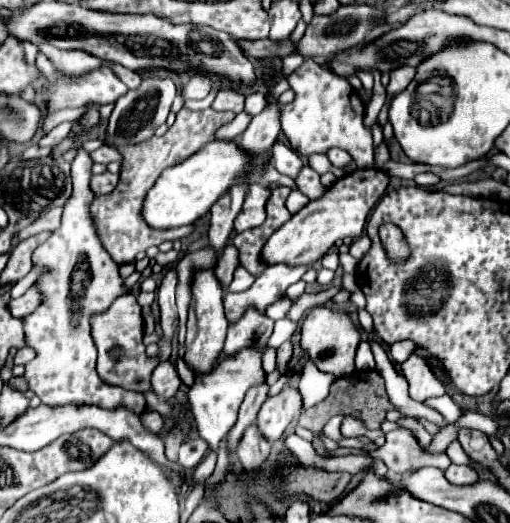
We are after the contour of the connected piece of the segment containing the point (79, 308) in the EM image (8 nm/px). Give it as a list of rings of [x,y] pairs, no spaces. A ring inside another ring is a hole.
[[[79,147],[77,157],[71,163],[73,195],[63,211],[63,221],[51,237],[41,243],[33,253],[33,265],[45,269],[45,273],[35,281],[41,293],[41,305],[27,317],[23,317],[25,345],[35,349],[35,359],[25,365],[25,381],[29,389],[41,399],[43,405],[97,405],[103,409],[125,407],[133,413],[143,413],[147,401],[141,393],[117,389],[105,385],[97,371],[97,349],[91,337],[91,317],[105,313],[117,297],[129,295],[131,289],[119,275],[119,265],[111,261],[109,253],[101,247],[93,223],[89,219],[89,205],[93,193],[89,189],[91,177],[91,157]],[[77,269],[87,269],[87,279],[81,283],[81,291],[75,291],[73,273]]]

